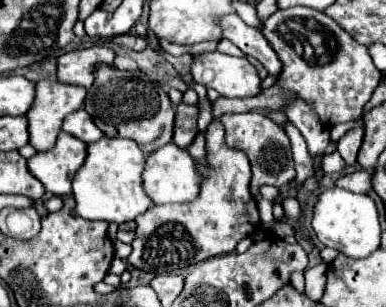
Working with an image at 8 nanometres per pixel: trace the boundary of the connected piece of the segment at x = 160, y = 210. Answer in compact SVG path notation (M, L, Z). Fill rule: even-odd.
M213 121L207 131L207 159L209 167L199 167L203 175L201 183L201 193L195 201L183 203L183 205L153 205L149 211L139 215L137 221L137 231L133 239L133 251L129 255L129 263L135 265L137 269L151 271L151 273L165 273L165 271L175 271L175 269L187 269L187 265L201 263L209 257L223 255L223 253L233 253L235 245L251 235L255 227L259 225L259 213L257 213L257 203L253 195L249 193L249 181L251 181L251 165L249 159L243 151L229 149L223 141L223 125Z

